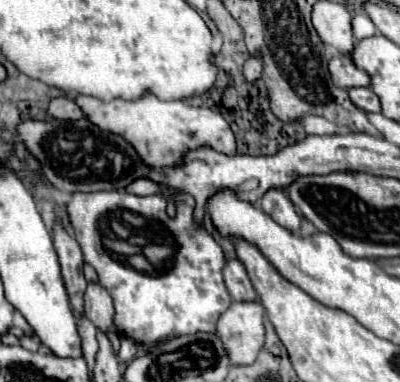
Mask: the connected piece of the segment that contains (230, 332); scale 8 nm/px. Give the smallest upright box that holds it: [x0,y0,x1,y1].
[217,300,265,366]

